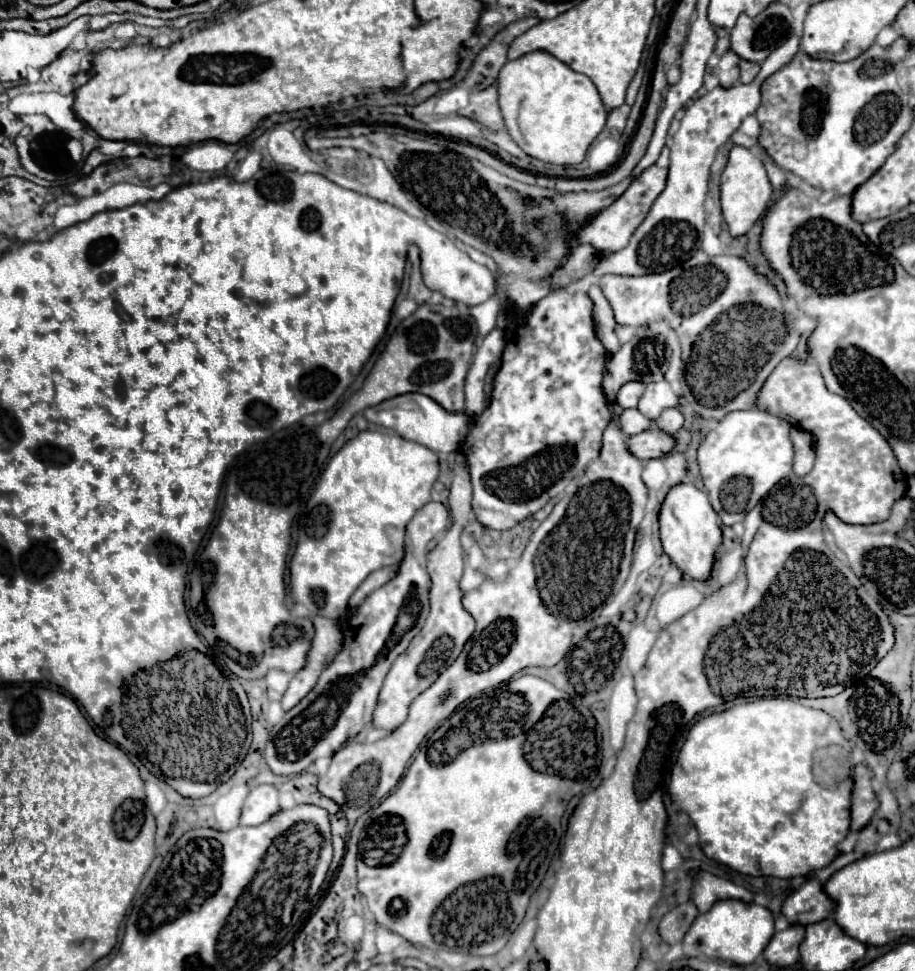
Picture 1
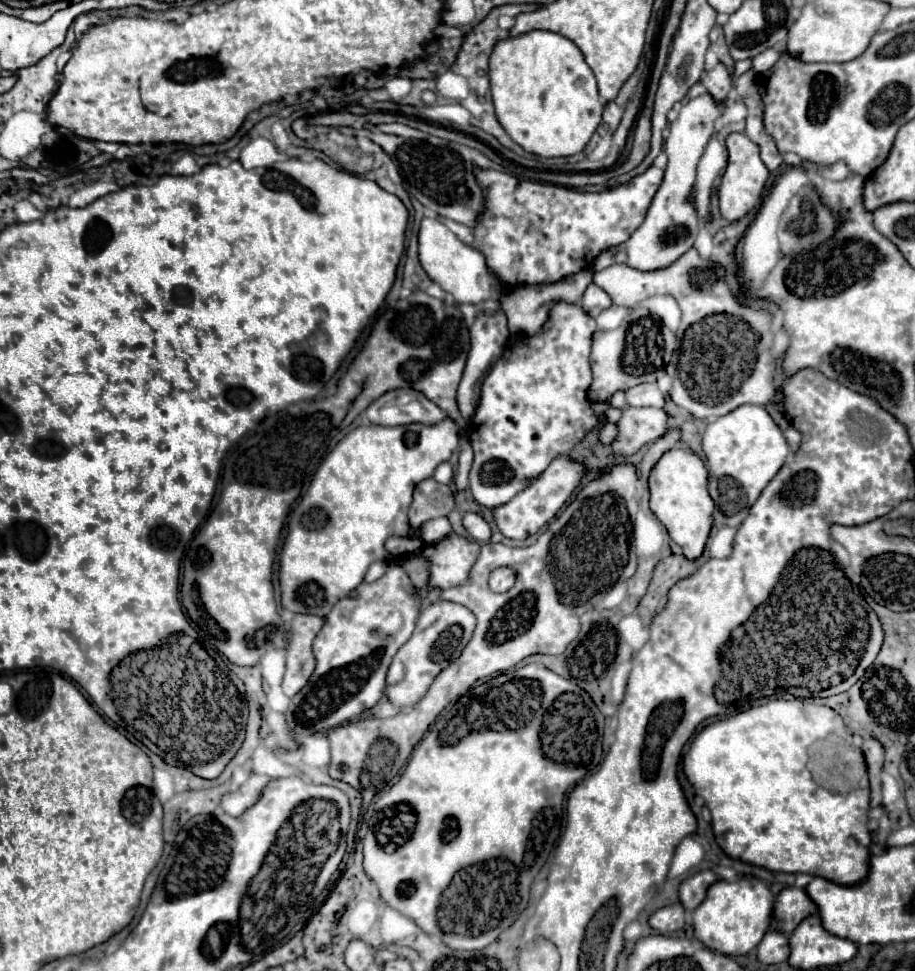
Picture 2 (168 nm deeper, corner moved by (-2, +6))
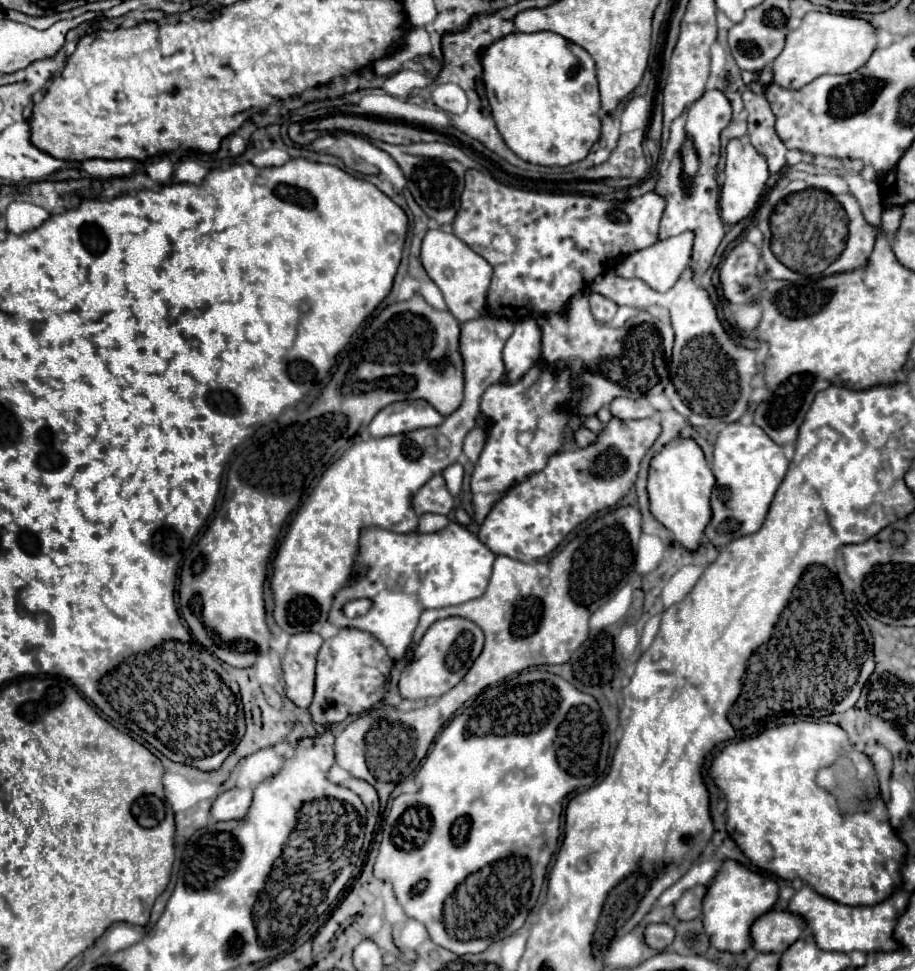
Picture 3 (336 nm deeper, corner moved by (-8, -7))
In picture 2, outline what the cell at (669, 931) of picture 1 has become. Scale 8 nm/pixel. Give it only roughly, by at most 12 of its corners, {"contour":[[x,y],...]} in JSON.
{"contour":[[679,903],[663,907],[649,917],[661,935],[671,935],[685,925]]}

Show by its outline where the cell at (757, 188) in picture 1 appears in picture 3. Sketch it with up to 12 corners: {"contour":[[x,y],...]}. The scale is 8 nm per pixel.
{"contour":[[747,142],[727,144],[721,218],[739,224],[759,204],[769,170]]}

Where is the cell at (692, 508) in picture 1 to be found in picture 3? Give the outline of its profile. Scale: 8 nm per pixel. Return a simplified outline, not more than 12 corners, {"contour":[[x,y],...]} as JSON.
{"contour":[[691,438],[649,464],[651,514],[691,552],[715,476]]}

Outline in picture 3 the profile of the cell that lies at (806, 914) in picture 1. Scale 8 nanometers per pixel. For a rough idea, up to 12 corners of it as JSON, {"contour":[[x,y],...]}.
{"contour":[[767,912],[751,928],[753,948],[785,952],[807,928],[803,916]]}

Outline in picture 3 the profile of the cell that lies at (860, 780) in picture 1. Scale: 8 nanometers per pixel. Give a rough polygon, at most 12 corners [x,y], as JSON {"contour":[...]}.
{"contour":[[867,744],[881,798],[889,802],[893,756],[881,744]]}

